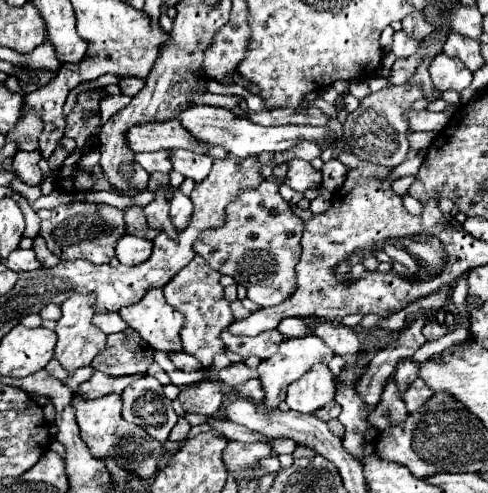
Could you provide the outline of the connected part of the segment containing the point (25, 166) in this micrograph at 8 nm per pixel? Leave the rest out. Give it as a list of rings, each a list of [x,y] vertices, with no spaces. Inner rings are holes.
[[[16,152],[16,156],[12,158],[12,168],[16,172],[16,176],[28,184],[28,186],[38,186],[42,180],[42,172],[38,168],[38,160],[40,160],[40,152]]]

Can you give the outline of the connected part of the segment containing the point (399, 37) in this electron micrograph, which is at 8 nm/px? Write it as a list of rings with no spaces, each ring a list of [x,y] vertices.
[[[402,30],[394,34],[394,44],[392,44],[392,52],[398,56],[398,58],[406,58],[410,54],[414,54],[418,50],[418,42],[410,36],[406,36]]]

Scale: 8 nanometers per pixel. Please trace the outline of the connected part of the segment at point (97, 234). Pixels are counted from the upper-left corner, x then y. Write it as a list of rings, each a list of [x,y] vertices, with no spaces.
[[[70,202],[52,210],[52,218],[42,222],[40,236],[46,240],[50,252],[62,260],[88,260],[92,264],[108,264],[114,256],[116,242],[126,234],[124,210],[112,208],[108,204],[94,202]]]

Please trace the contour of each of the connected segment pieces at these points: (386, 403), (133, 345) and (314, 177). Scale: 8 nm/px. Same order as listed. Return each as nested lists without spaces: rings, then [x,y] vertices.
[[[388,380],[376,410],[372,410],[370,416],[368,416],[368,422],[382,432],[388,424],[397,424],[405,420],[407,414],[408,411],[404,401],[397,394],[394,380]]]
[[[132,328],[124,332],[110,334],[106,348],[94,358],[92,368],[104,372],[106,376],[132,376],[146,374],[148,366],[154,362],[154,348],[146,344]]]
[[[294,160],[294,162],[288,164],[286,184],[292,190],[304,192],[308,188],[318,188],[322,184],[322,174],[318,170],[314,170],[310,162],[306,162],[306,160]]]

